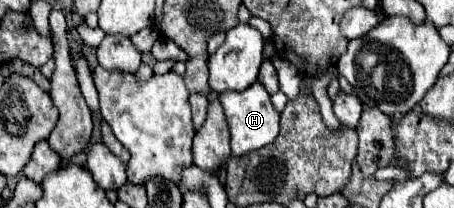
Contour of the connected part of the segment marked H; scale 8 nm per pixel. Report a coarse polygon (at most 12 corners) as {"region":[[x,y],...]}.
{"region":[[257,80],[219,96],[231,156],[263,148],[279,134],[279,112]]}

